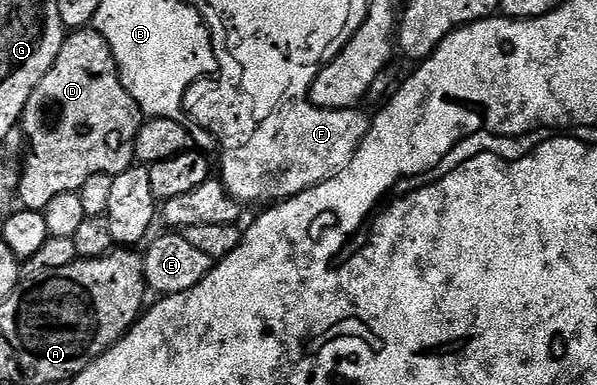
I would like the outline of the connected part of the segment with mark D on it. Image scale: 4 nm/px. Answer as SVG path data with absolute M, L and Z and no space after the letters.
M96 30L70 31L59 50L59 58L55 58L51 70L47 70L47 74L43 74L43 82L39 82L39 86L35 86L31 98L27 98L27 106L23 110L19 121L20 131L25 131L25 136L29 139L29 157L25 160L25 173L20 173L19 176L20 207L30 212L44 212L51 202L51 198L59 198L59 194L67 194L68 192L80 192L83 182L87 182L87 178L95 178L95 174L107 174L114 177L121 172L126 172L128 168L134 167L135 142L137 141L137 135L142 123L143 113L141 108L135 102L135 98L131 98L131 94L123 86L121 75L117 69L117 63L113 57L113 51L108 42Z

